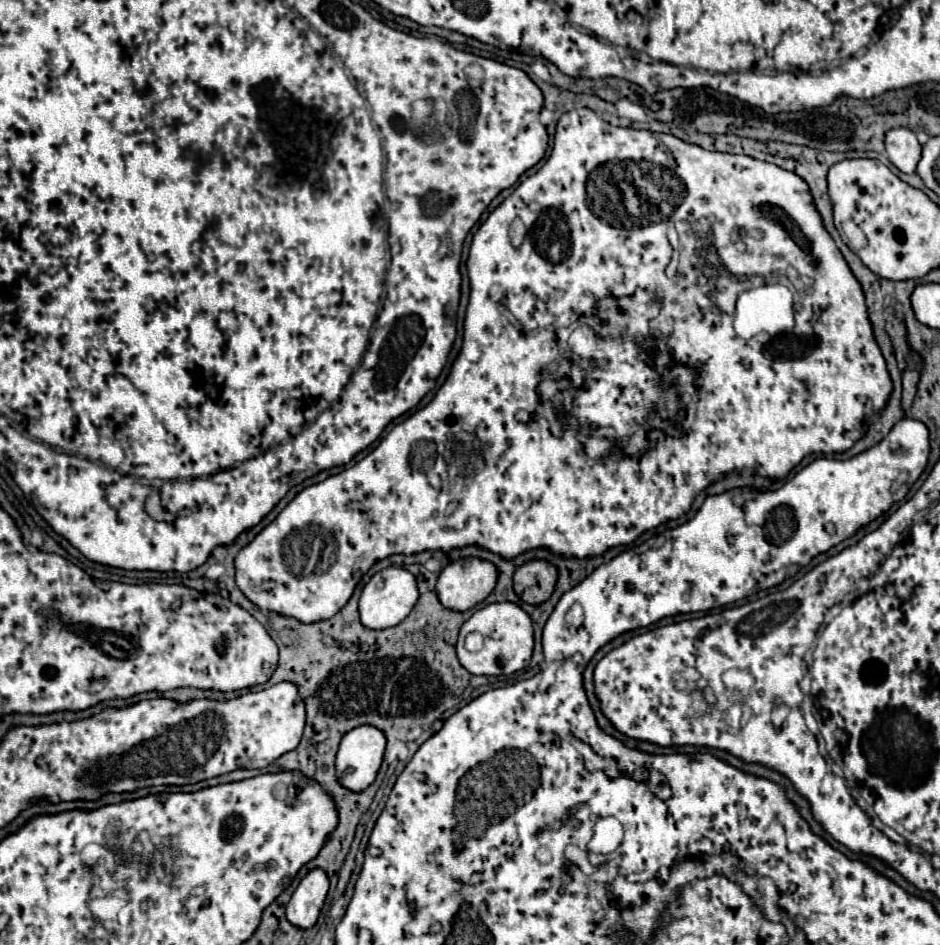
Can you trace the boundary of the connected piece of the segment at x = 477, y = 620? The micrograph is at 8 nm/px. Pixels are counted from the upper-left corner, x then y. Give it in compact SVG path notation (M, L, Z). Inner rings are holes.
M506 601L506 603L492 603L484 609L478 609L462 625L456 643L456 653L460 665L472 675L512 675L530 663L532 647L534 647L534 637L532 637L532 621L528 613L516 603ZM468 633L480 633L484 637L484 647L478 653L470 653L464 647L464 639Z

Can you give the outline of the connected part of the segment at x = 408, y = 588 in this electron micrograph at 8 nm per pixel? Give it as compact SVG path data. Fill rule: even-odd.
M388 567L376 573L364 587L360 595L360 621L368 629L388 629L398 625L402 619L408 617L412 607L418 601L418 587L416 587L416 577L402 569L402 567Z

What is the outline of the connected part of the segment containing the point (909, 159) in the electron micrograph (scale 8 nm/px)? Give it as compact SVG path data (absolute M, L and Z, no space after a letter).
M898 127L890 129L886 133L886 151L890 161L902 171L902 173L914 173L916 165L920 161L920 151L922 145L918 143L914 131Z

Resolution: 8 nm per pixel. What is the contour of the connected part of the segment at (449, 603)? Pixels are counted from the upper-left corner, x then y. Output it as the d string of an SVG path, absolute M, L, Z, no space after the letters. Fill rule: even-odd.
M458 559L440 571L436 593L444 607L452 611L468 611L484 601L498 579L492 563L480 559Z

